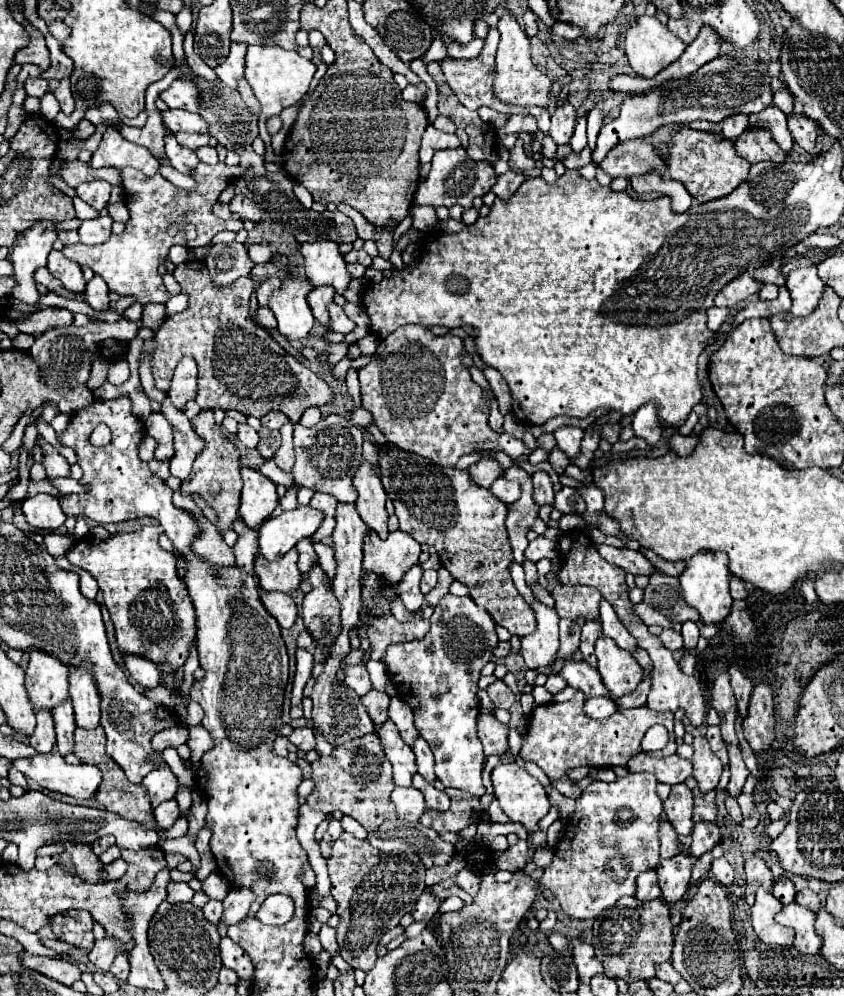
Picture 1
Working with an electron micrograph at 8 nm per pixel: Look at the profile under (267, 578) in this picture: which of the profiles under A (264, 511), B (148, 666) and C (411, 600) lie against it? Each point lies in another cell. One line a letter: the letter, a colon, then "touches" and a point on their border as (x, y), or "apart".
A: apart
B: apart
C: apart

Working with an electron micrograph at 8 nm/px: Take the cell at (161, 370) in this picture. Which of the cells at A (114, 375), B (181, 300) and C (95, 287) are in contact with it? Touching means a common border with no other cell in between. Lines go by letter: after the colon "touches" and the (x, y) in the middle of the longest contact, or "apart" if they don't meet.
A: apart
B: touches (184, 309)
C: apart

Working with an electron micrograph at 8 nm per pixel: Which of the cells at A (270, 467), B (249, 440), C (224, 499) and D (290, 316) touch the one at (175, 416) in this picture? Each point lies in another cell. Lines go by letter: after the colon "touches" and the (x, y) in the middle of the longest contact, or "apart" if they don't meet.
A: apart
B: apart
C: touches (198, 451)
D: apart

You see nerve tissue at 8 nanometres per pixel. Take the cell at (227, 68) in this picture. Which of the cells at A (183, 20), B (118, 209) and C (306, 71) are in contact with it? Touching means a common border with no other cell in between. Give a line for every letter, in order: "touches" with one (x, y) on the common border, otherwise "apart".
A: apart
B: apart
C: touches (244, 60)

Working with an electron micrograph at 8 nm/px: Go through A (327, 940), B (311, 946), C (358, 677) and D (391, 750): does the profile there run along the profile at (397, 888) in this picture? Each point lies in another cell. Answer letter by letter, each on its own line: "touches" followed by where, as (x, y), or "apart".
A: touches (337, 942)
B: apart
C: apart
D: apart

